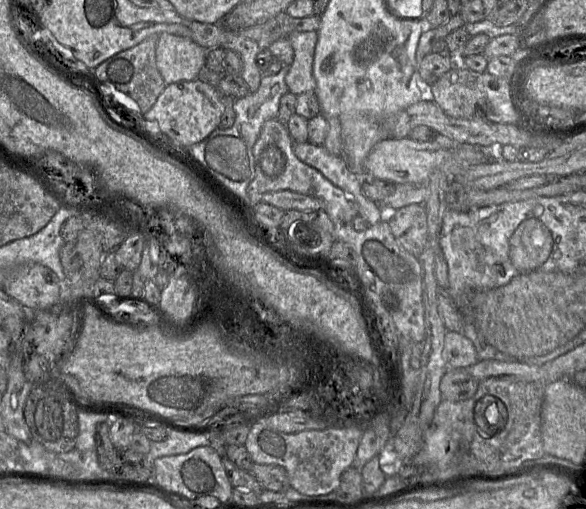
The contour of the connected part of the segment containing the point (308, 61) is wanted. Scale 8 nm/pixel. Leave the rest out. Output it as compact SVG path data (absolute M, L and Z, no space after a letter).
M317 31L292 32L286 37L293 47L294 59L285 81L289 92L297 96L316 89L313 62L318 37Z

